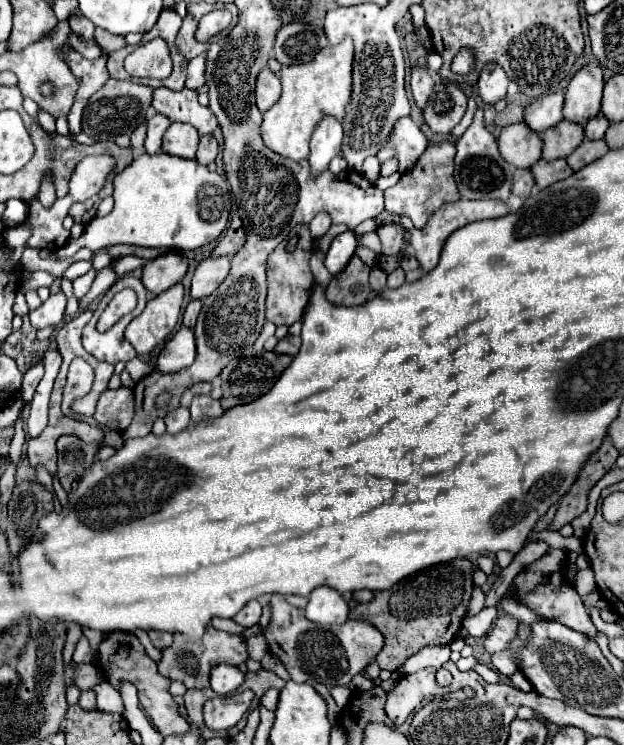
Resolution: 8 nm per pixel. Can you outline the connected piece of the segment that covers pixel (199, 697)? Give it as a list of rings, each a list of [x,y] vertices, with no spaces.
[[[189,689],[185,693],[185,707],[187,707],[187,715],[191,717],[191,721],[203,729],[203,719],[201,719],[201,709],[203,709],[203,703],[207,699],[213,697],[213,691],[209,689]]]

